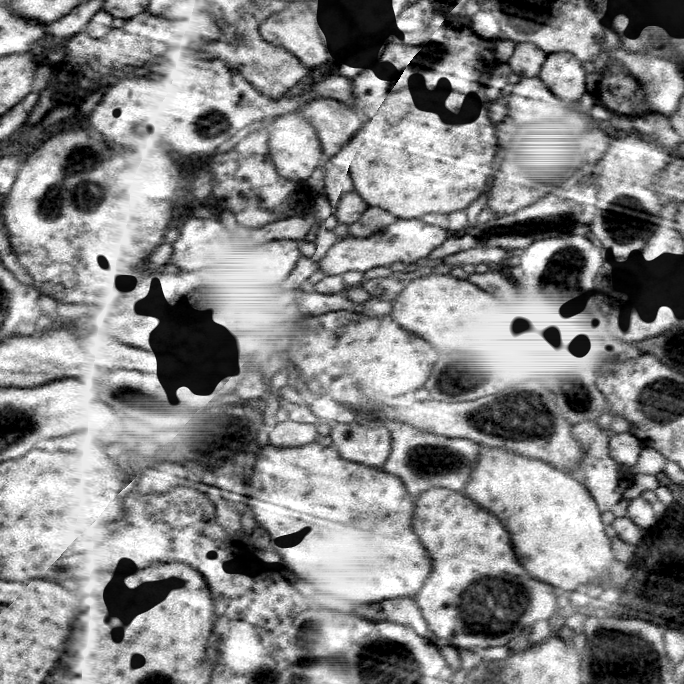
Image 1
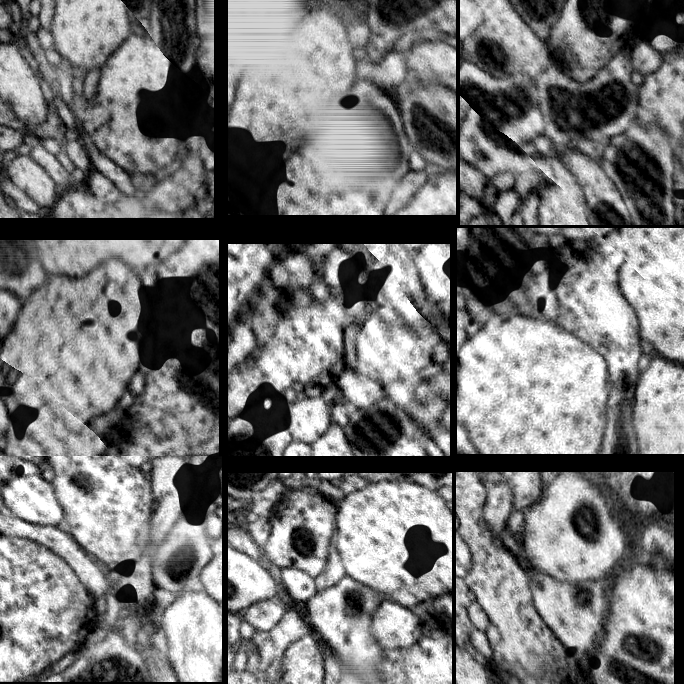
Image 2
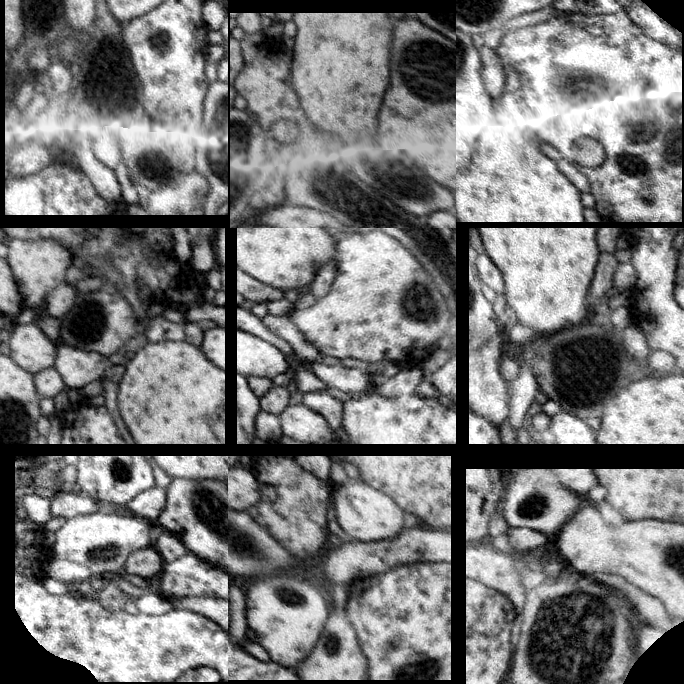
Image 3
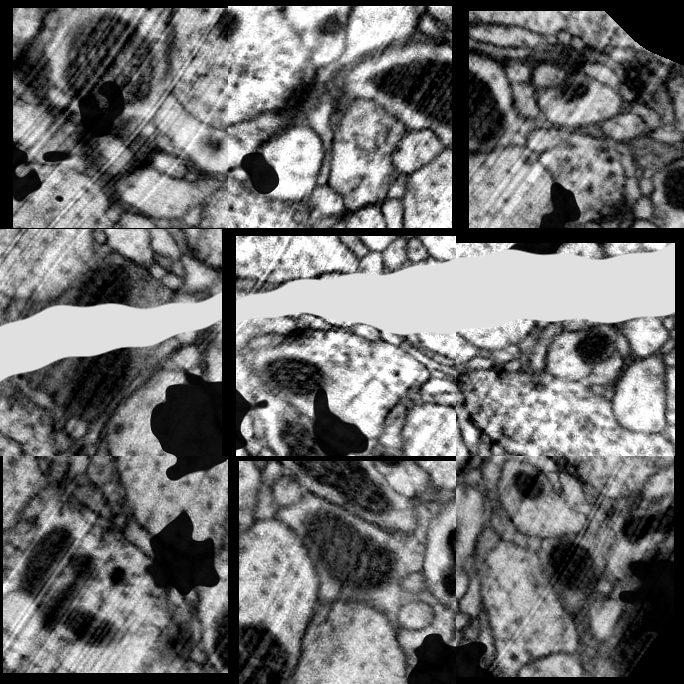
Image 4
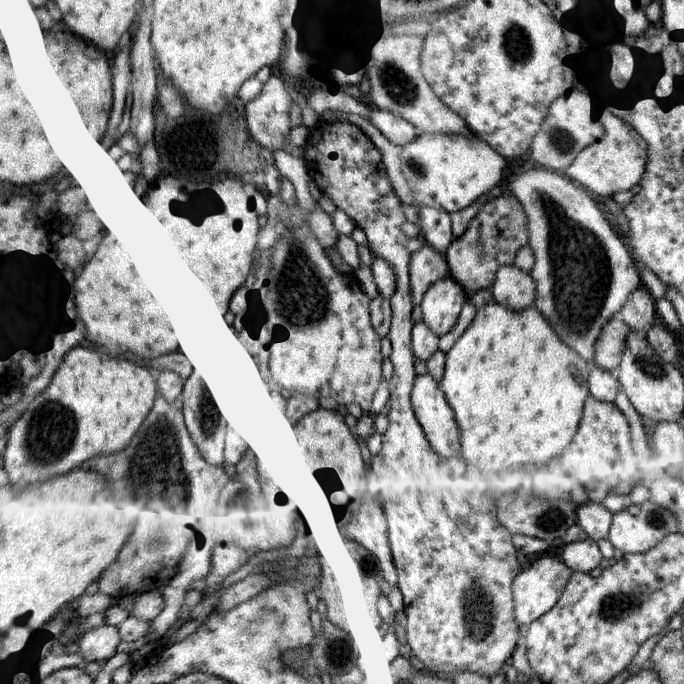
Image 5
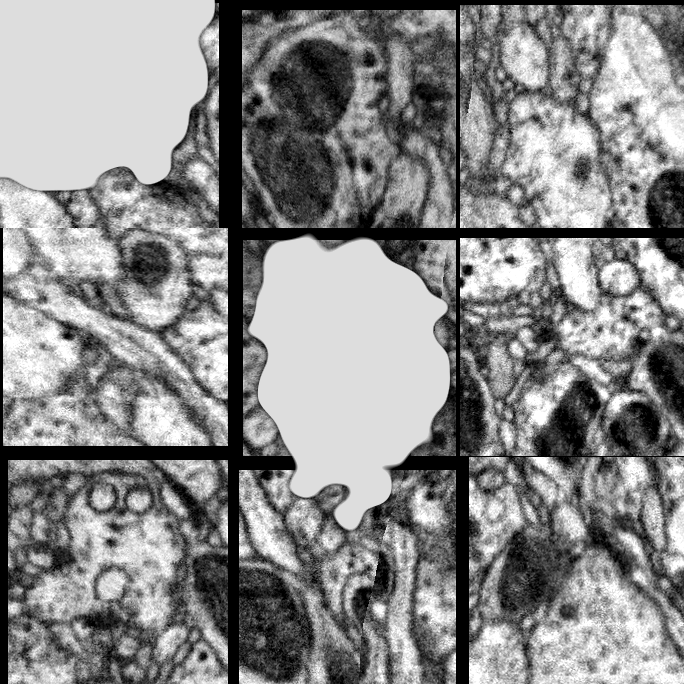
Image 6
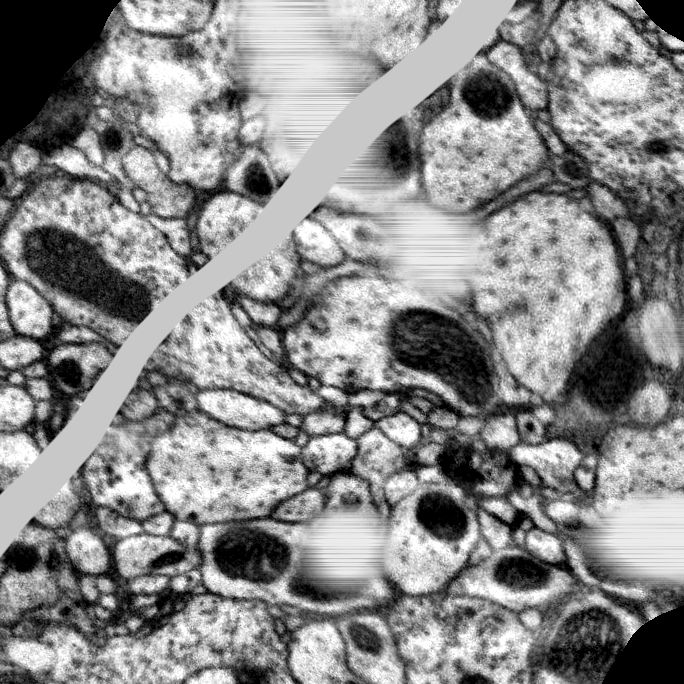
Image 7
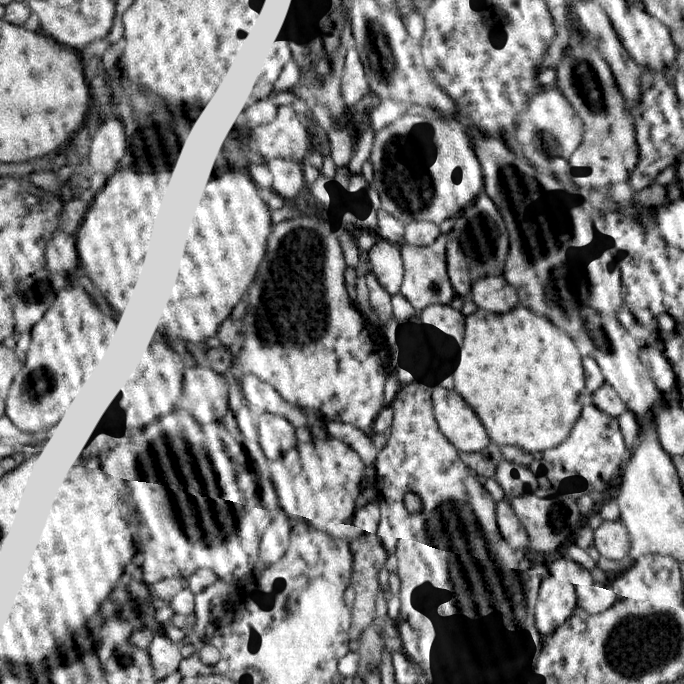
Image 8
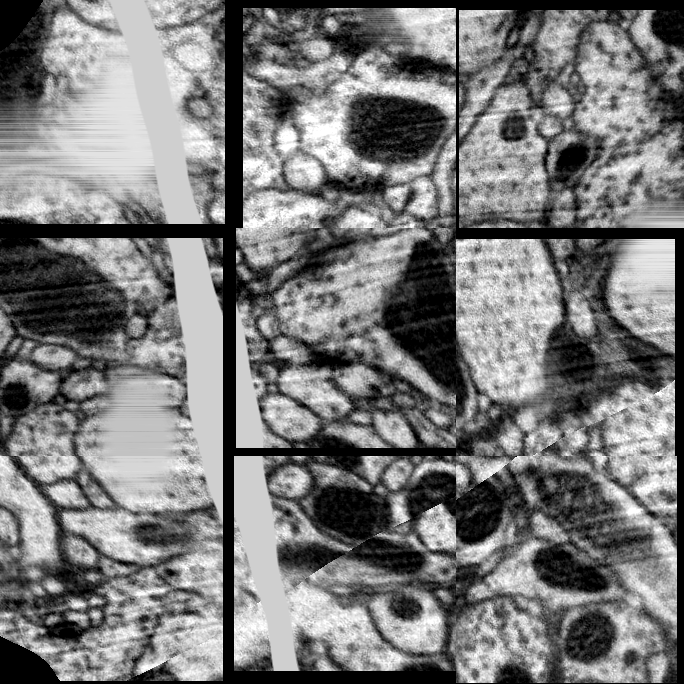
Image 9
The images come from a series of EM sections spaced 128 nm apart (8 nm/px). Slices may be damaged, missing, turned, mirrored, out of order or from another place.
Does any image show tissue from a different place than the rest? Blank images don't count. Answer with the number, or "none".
6

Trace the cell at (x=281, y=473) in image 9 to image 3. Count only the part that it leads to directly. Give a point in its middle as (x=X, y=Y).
(x=236, y=489)

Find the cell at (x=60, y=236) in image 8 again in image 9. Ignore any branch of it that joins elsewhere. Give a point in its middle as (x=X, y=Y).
(x=561, y=214)

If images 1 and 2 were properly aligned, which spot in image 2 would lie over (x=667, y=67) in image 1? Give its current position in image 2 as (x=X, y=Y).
(x=290, y=311)

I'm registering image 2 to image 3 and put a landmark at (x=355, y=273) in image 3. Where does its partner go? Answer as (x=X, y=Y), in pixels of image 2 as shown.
(x=124, y=74)

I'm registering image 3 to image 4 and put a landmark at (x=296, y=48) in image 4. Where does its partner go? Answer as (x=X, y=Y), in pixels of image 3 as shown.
(x=374, y=630)

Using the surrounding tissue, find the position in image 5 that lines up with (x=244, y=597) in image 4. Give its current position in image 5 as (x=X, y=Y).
(x=89, y=397)

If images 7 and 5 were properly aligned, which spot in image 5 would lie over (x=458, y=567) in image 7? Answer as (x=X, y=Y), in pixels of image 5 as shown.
(x=433, y=123)

